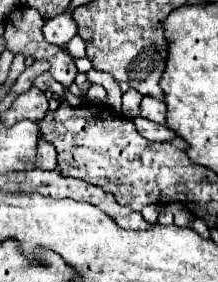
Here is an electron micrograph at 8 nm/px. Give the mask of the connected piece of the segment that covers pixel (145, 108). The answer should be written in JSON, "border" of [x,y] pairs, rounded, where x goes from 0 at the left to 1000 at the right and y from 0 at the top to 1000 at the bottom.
{"border":[[[661,340],[642,369],[642,404],[679,426],[706,426],[725,440],[761,440],[761,369],[743,355],[716,355],[697,340]]]}

